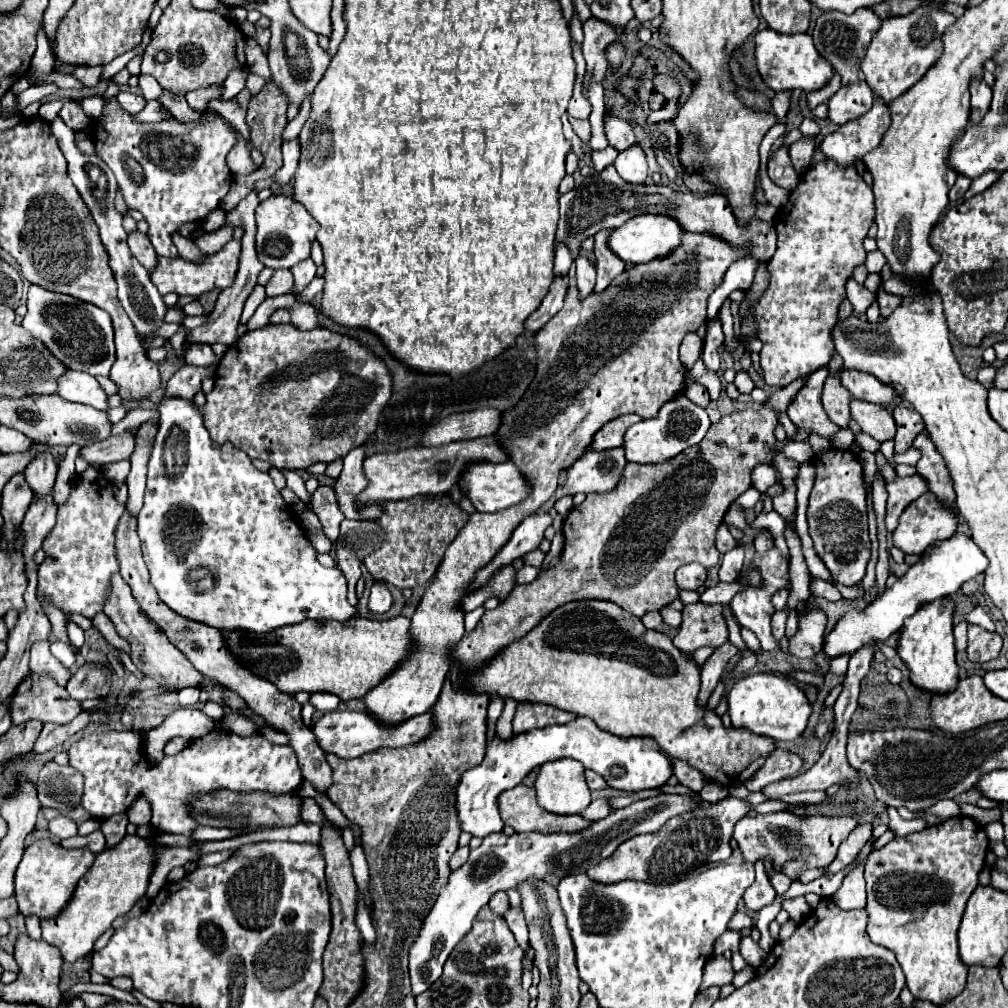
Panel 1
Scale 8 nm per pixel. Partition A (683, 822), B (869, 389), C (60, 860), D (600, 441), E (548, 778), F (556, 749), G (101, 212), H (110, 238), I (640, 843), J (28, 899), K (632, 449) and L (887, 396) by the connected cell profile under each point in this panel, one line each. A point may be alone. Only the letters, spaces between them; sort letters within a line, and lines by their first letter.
A I
B L
C J
D
E
F
G H
K

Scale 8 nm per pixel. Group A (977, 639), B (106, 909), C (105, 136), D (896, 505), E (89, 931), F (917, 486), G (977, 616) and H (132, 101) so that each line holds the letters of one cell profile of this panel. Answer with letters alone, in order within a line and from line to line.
A
B E
C
D F
G
H

